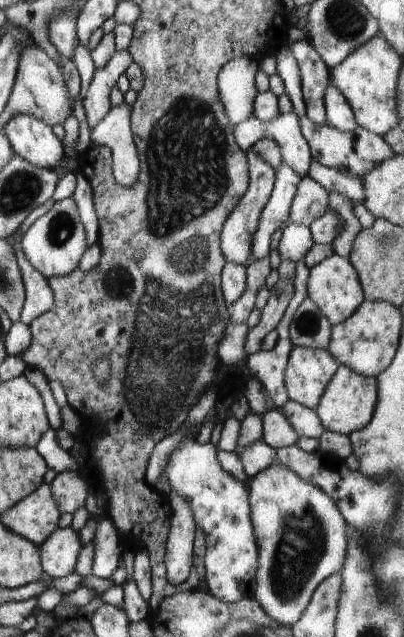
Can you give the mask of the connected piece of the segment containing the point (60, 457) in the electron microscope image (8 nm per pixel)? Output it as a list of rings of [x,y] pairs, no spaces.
[[[50,426],[49,430],[43,434],[35,448],[47,463],[48,468],[53,469],[58,475],[78,472],[80,467],[78,460],[58,444],[56,430],[53,427]]]

